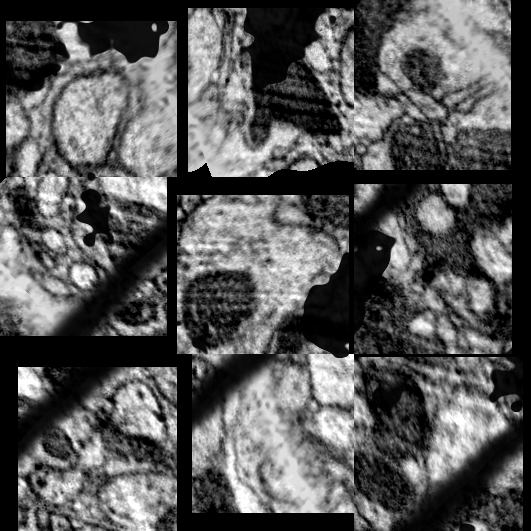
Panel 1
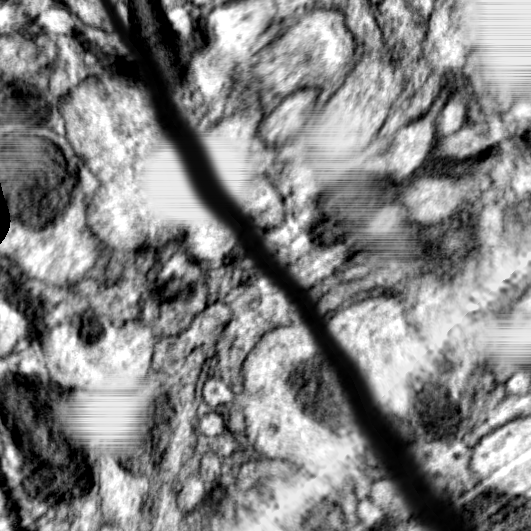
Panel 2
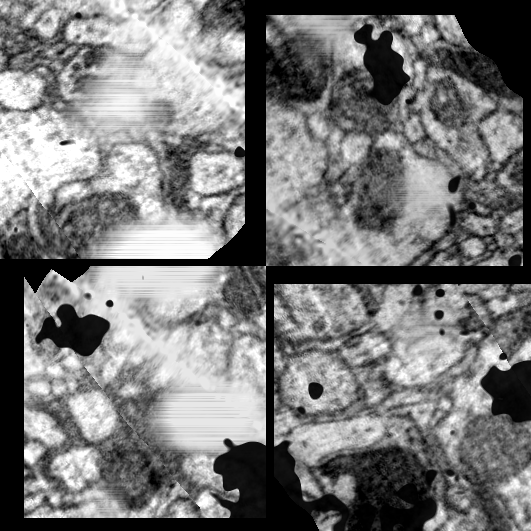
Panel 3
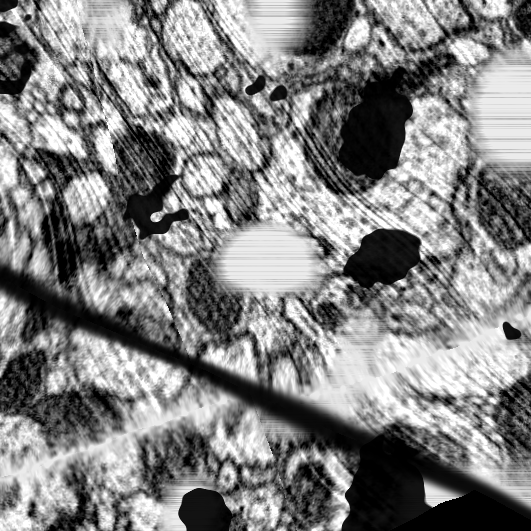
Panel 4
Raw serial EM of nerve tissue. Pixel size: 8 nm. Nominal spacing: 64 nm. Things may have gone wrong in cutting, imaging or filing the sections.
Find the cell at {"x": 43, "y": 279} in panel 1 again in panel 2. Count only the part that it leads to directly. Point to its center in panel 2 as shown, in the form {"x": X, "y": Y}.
{"x": 236, "y": 426}

